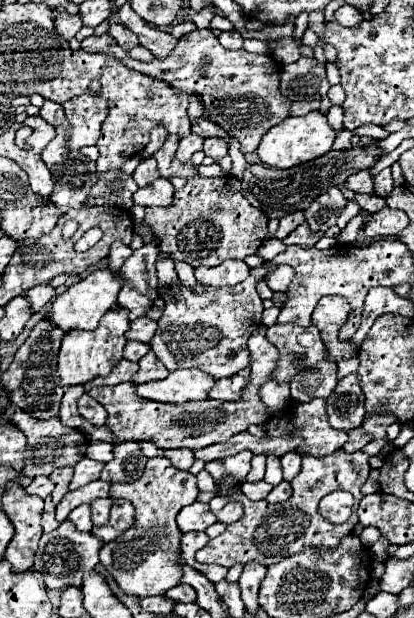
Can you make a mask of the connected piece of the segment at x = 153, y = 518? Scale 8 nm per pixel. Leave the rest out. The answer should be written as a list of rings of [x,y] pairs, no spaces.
[[[151,458],[143,476],[133,484],[111,484],[109,496],[113,500],[125,498],[135,506],[135,524],[131,530],[123,532],[119,540],[103,544],[99,558],[125,594],[139,598],[155,596],[165,594],[169,588],[179,584],[183,574],[179,564],[181,532],[175,516],[183,506],[195,502],[197,494],[199,488],[195,476],[173,468],[167,458]]]

